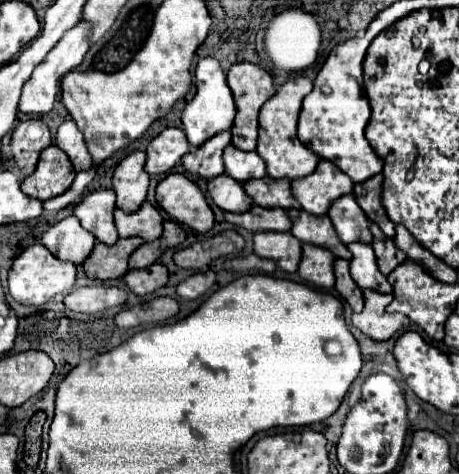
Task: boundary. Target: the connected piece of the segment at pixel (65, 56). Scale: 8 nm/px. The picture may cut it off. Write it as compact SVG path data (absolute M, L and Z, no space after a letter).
M79 21L79 25L75 25L67 33L63 33L63 37L59 39L59 45L55 45L55 49L51 49L51 53L47 53L47 57L35 67L31 81L27 81L23 85L23 93L21 93L21 101L19 101L19 109L23 113L47 113L53 109L61 77L67 75L71 69L79 67L85 53L91 47L91 41L89 41L91 29L93 29L93 25L89 21Z

